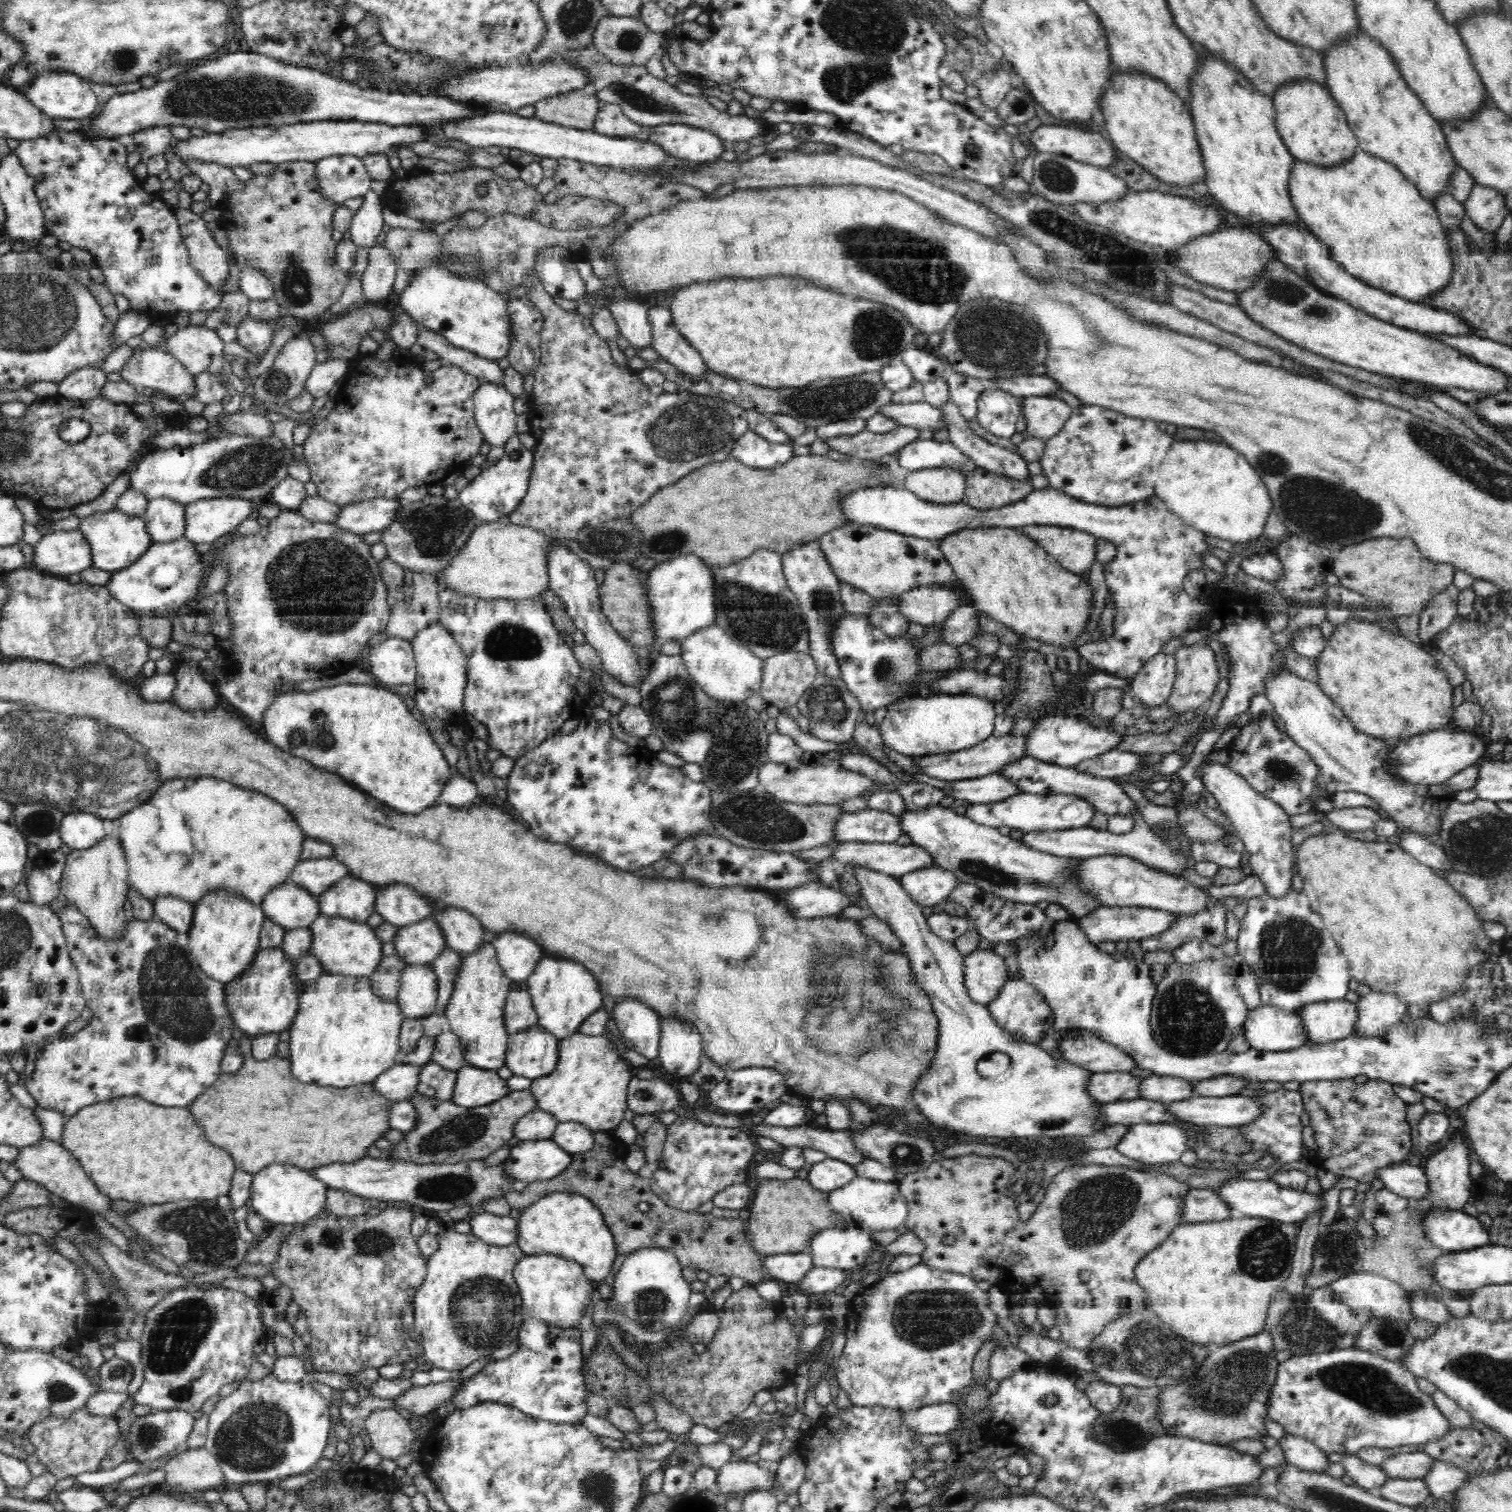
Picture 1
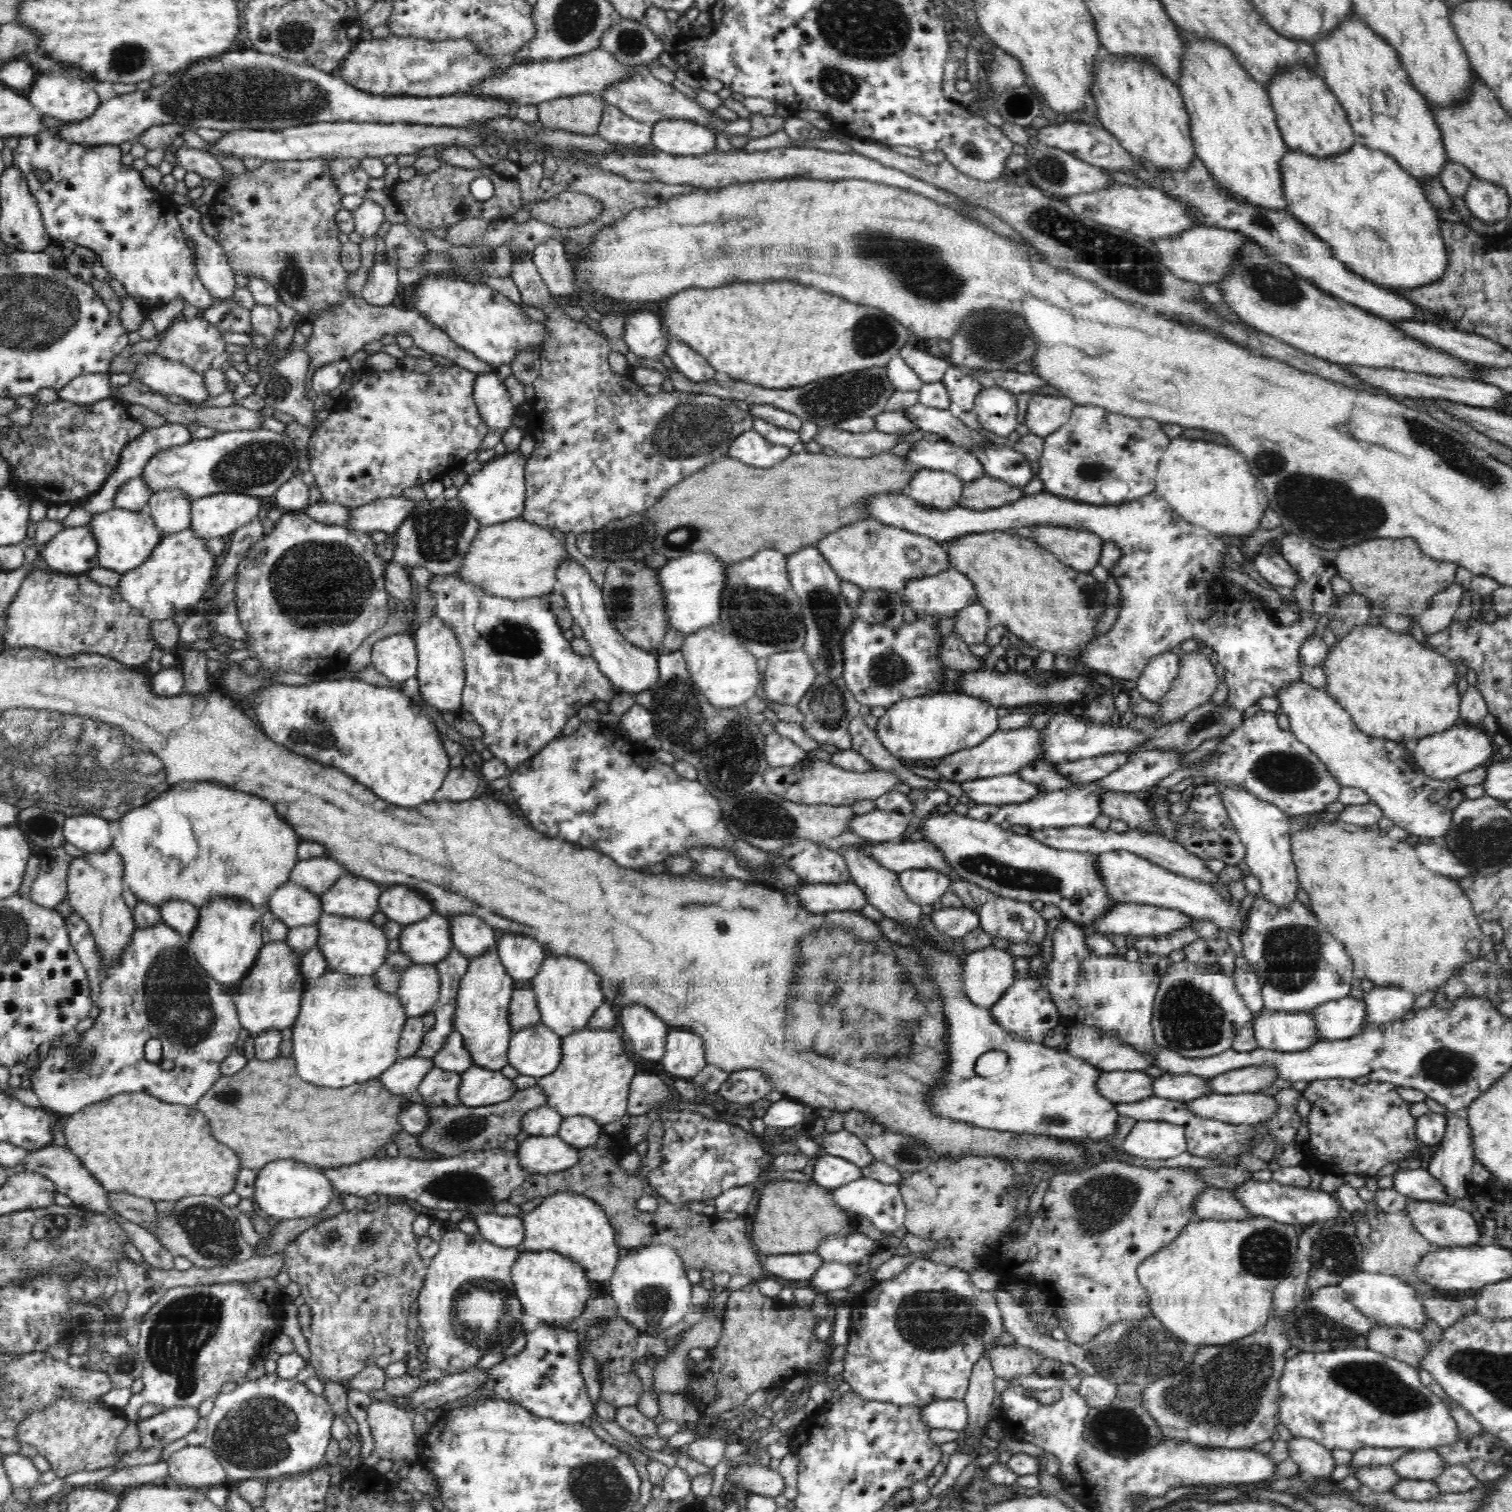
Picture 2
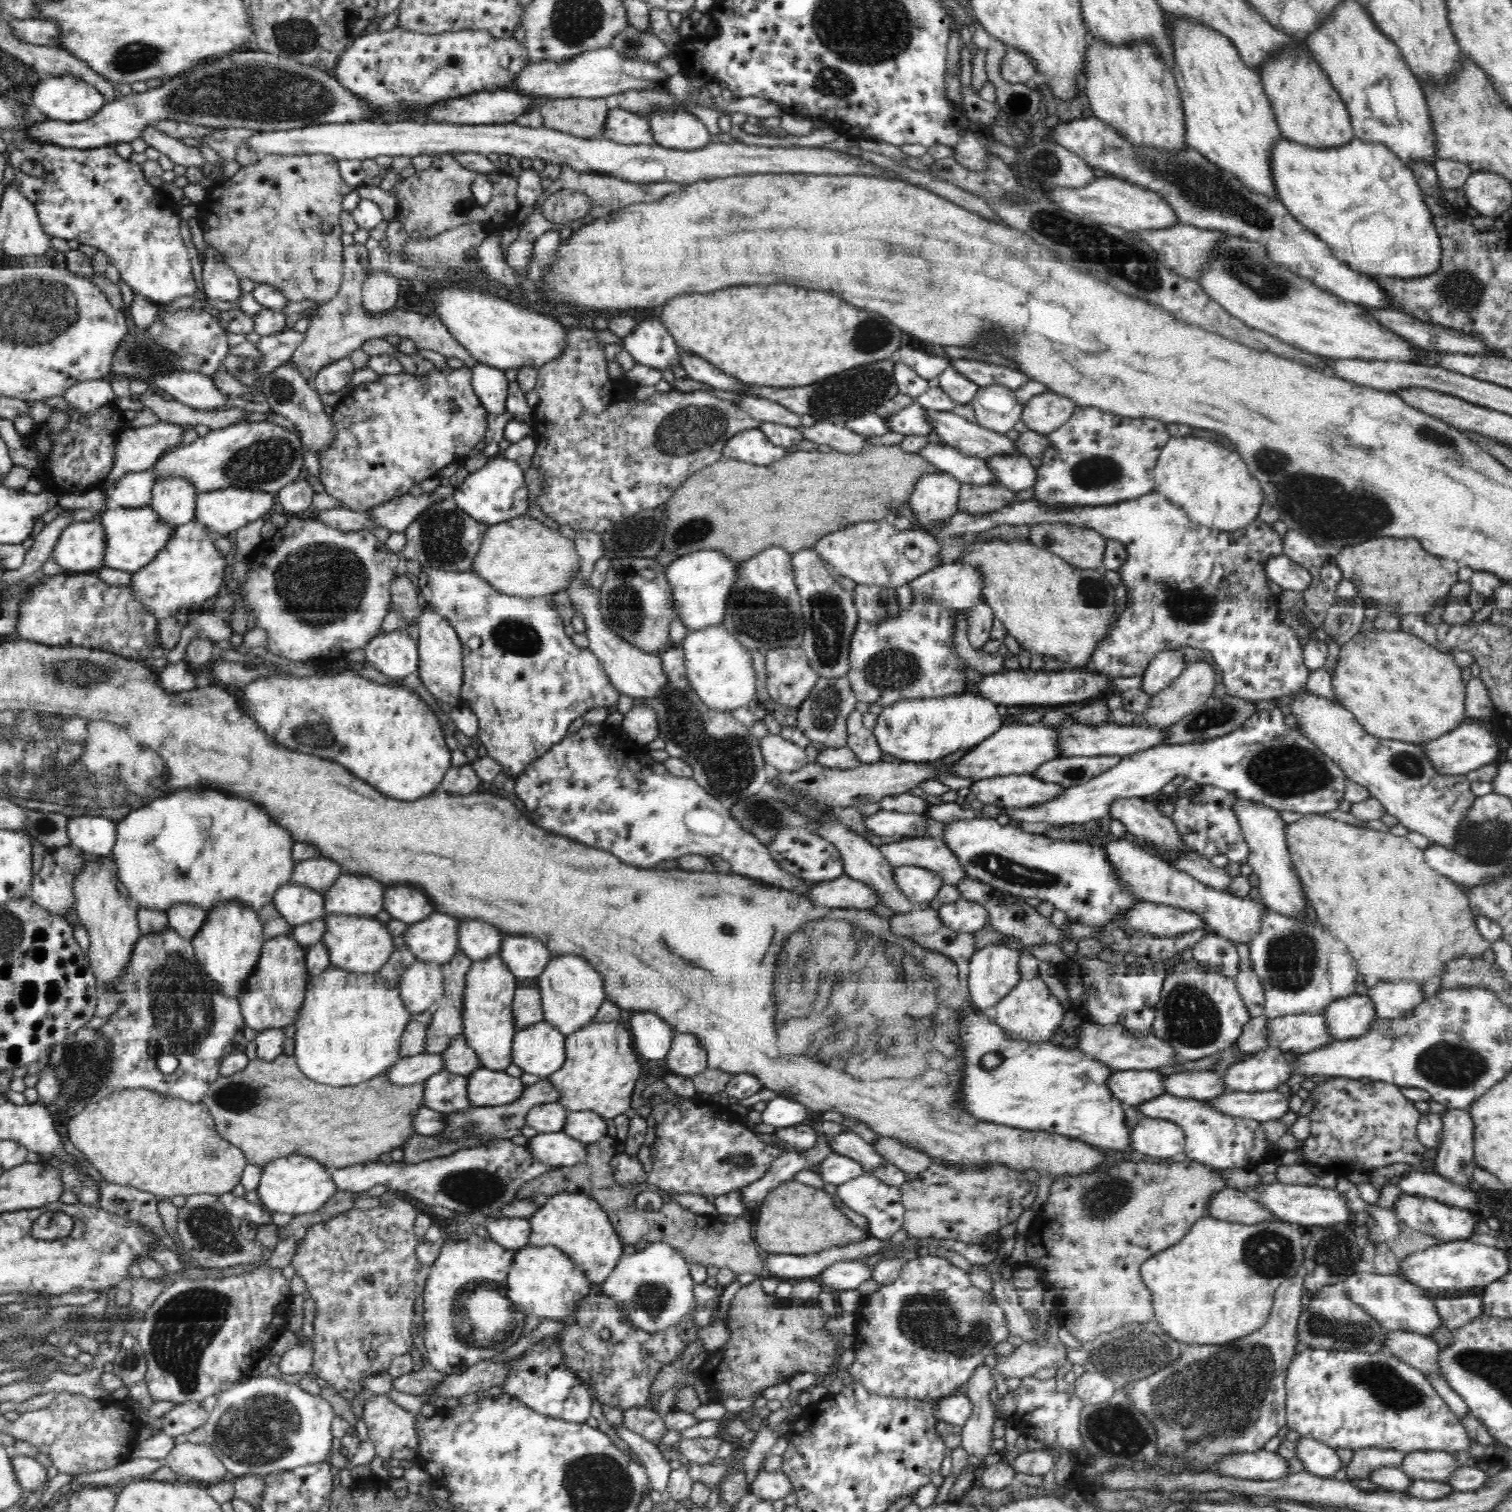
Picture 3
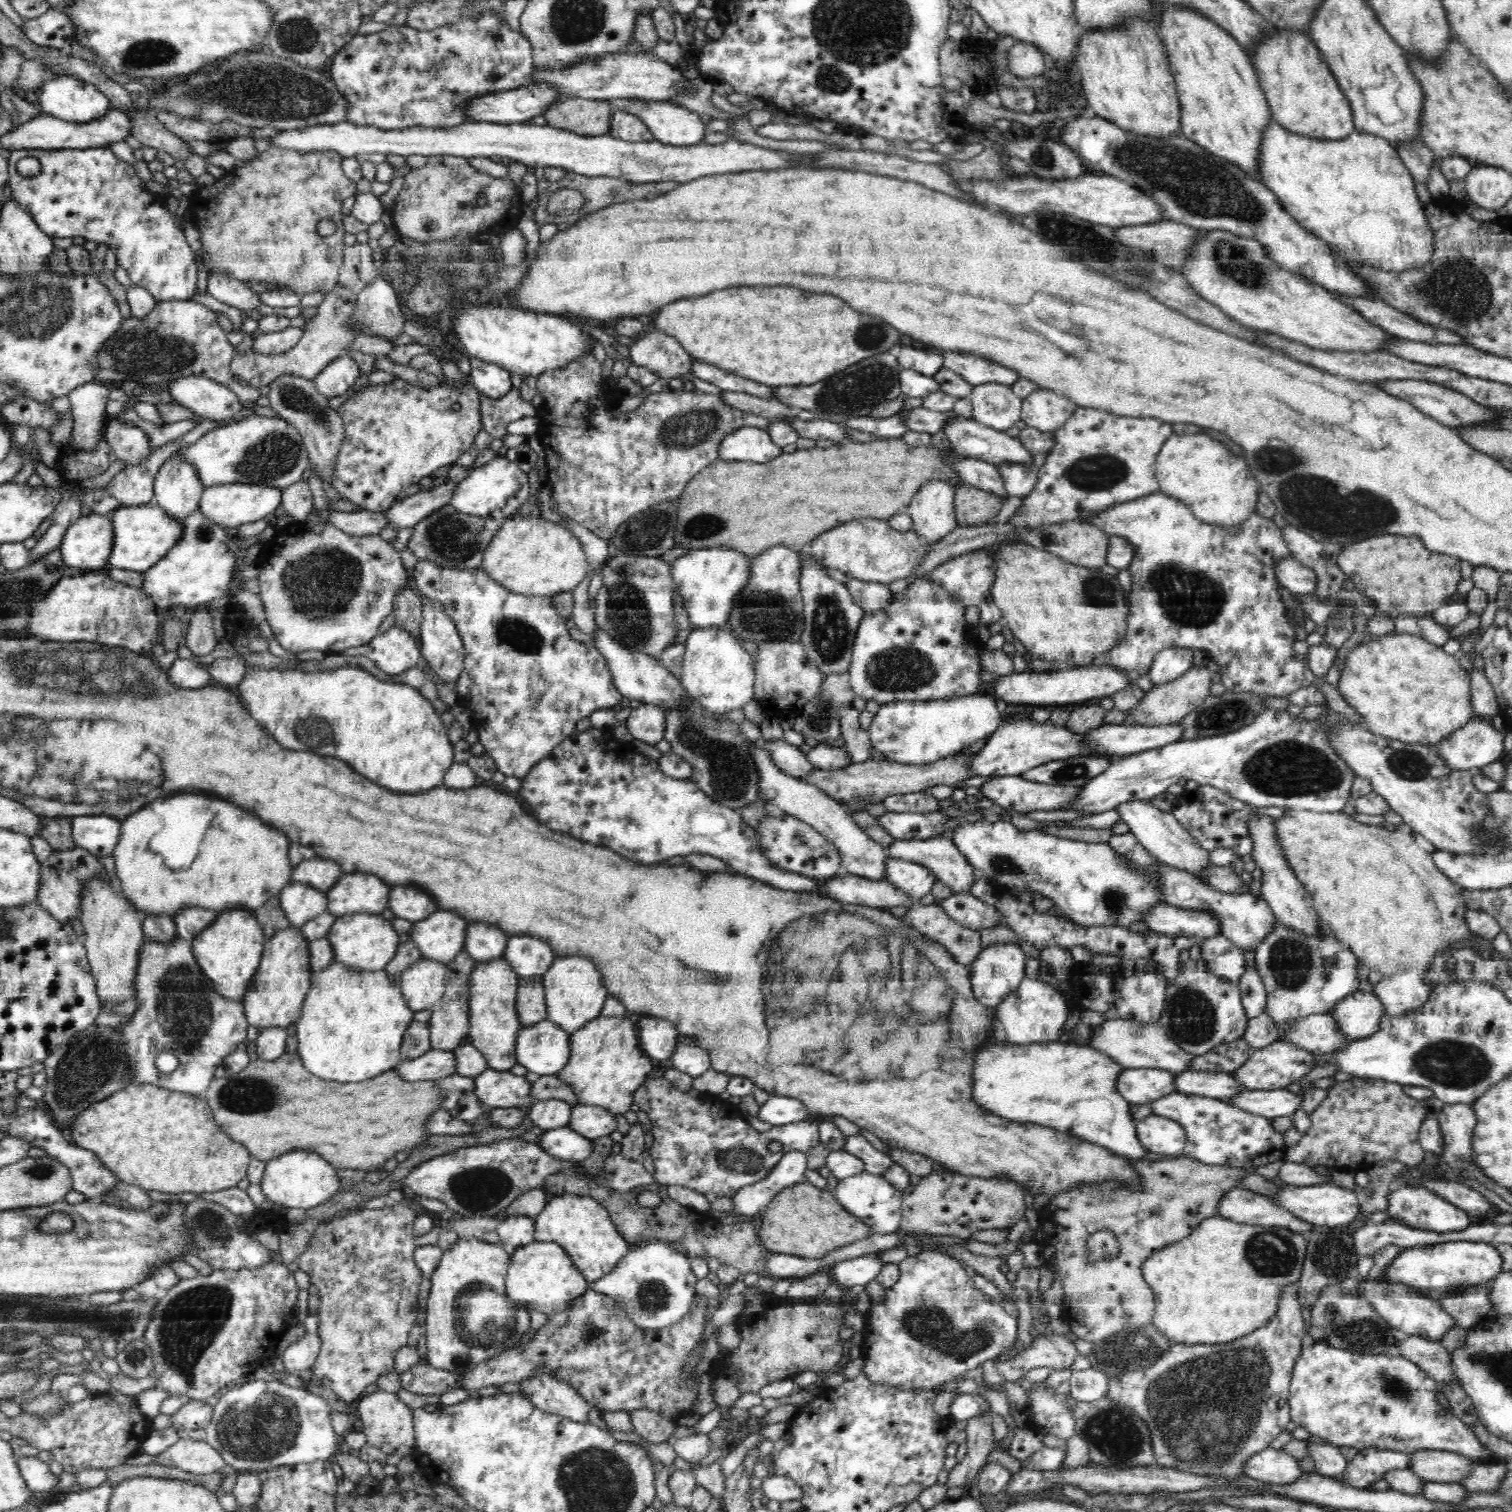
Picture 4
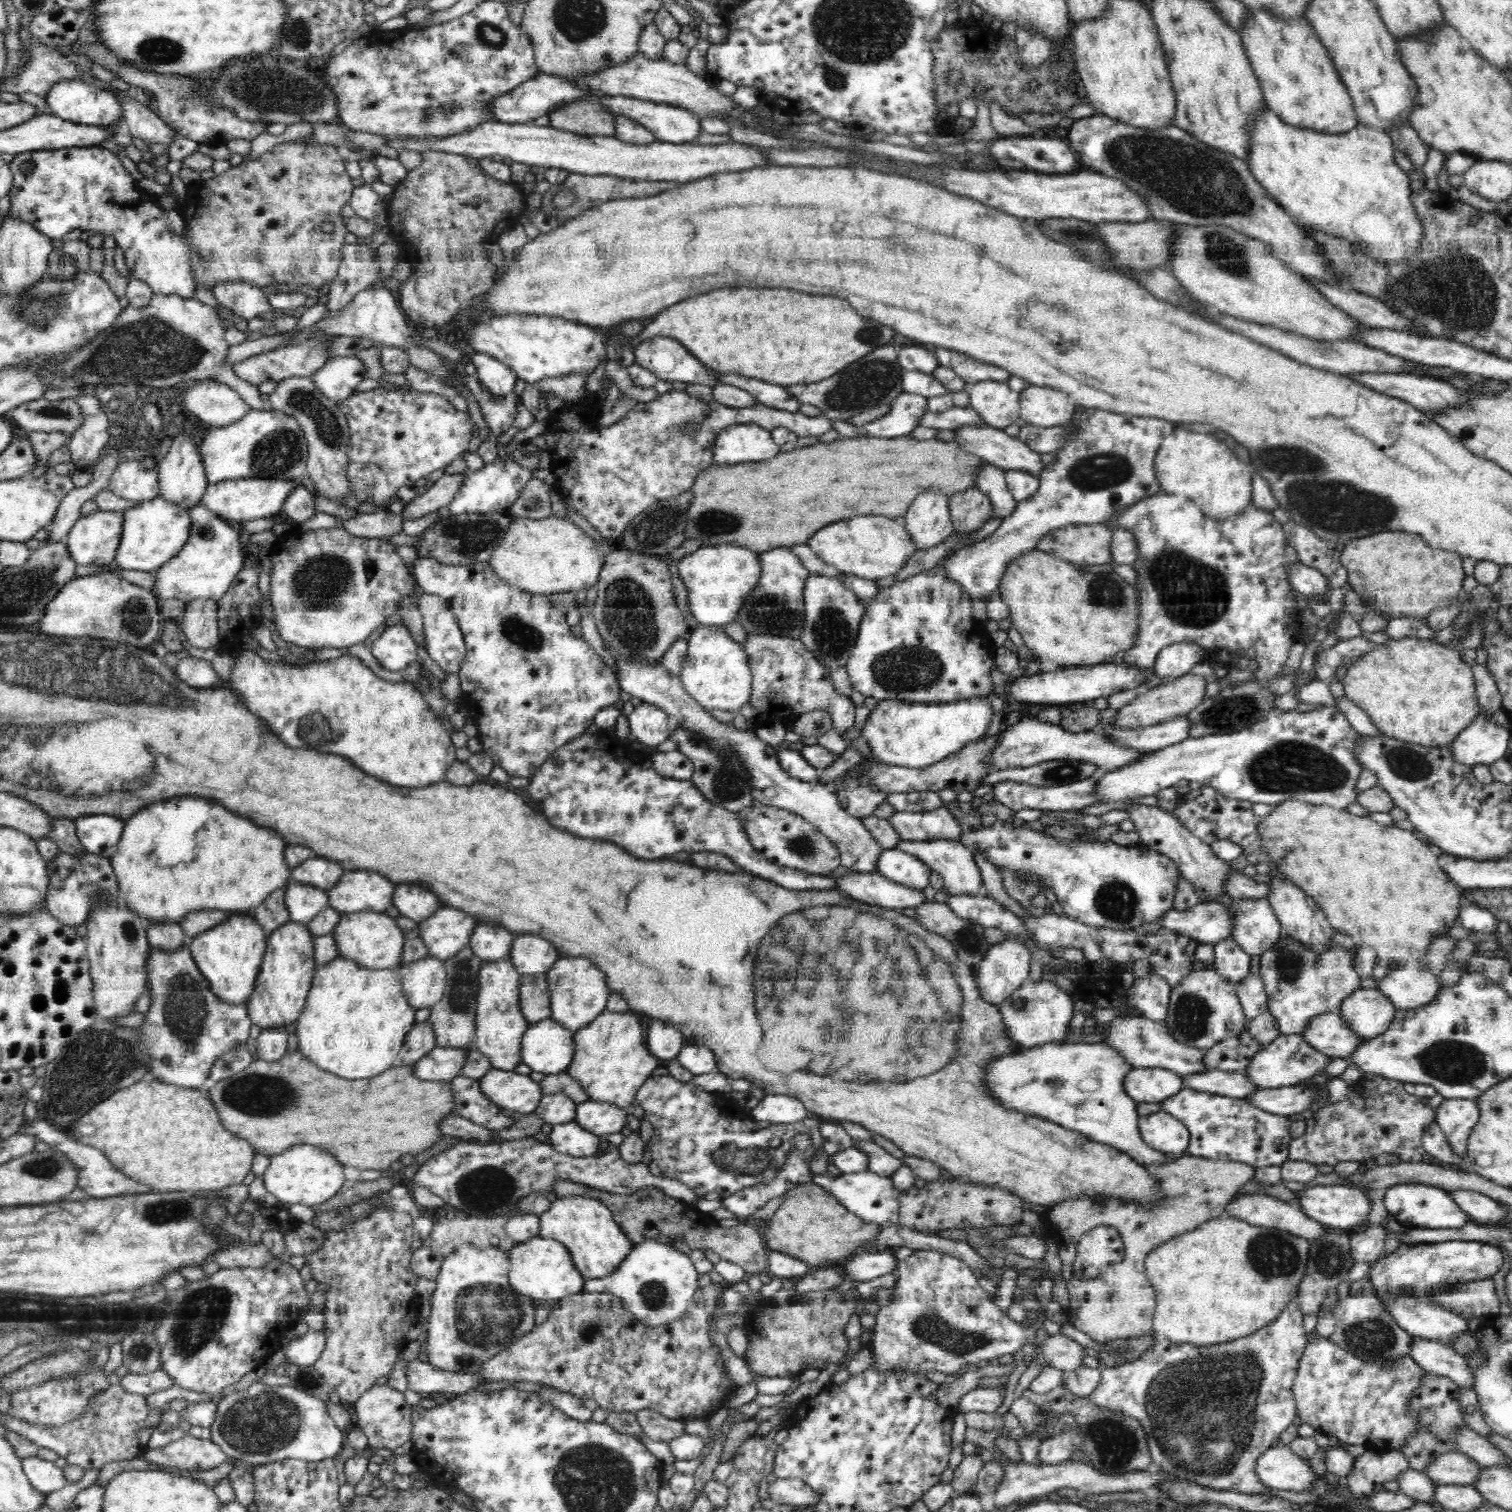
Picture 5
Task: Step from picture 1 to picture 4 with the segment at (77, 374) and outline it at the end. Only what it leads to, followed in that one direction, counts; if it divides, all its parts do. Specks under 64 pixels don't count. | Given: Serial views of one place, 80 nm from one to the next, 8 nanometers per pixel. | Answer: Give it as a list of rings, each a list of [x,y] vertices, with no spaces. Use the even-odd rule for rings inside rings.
[[[93,381],[78,386],[67,395],[70,399],[73,417],[72,443],[79,452],[88,452],[87,450],[93,449],[100,439],[104,439],[106,422],[110,418],[110,415],[106,413],[106,406],[108,406],[111,391],[112,388],[109,384]]]

